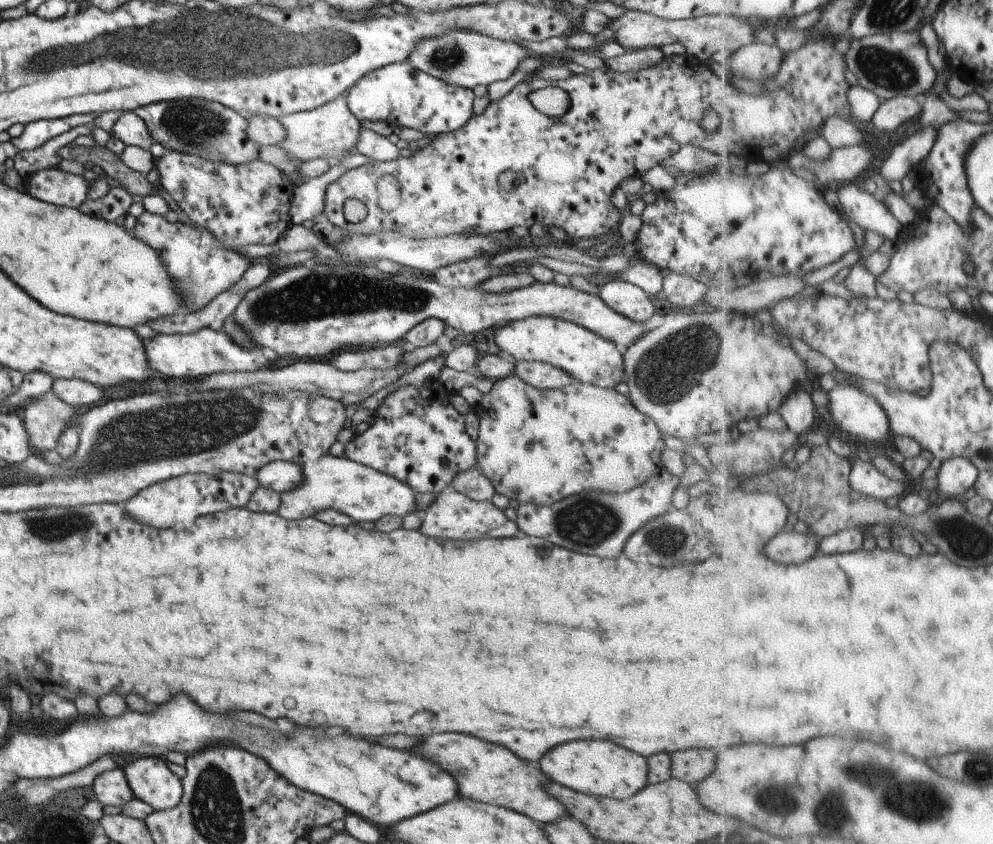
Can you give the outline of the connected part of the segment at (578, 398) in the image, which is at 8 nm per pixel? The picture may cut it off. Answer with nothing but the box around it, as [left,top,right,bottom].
[471,373,666,506]

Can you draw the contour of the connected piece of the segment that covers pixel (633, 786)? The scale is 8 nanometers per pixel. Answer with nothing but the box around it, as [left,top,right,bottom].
[539,740,647,799]

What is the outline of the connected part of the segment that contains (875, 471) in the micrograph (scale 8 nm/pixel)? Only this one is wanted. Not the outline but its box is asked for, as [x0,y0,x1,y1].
[850,460,905,500]

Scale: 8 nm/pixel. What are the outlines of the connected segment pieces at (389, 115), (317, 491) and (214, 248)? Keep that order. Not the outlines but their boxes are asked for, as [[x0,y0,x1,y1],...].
[[346,60,473,135],[277,453,414,522],[131,211,253,315]]

